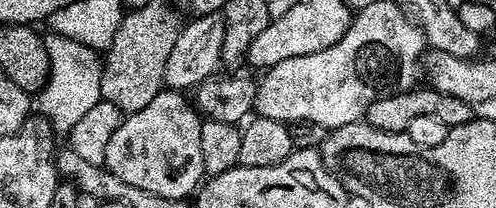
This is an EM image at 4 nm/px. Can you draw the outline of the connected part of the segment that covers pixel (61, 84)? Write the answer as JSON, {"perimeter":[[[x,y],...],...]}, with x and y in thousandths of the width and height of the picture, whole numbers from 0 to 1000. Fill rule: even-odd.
{"perimeter":[[[99,159],[89,173],[95,260],[101,274],[101,361],[93,418],[81,433],[75,505],[81,538],[121,644],[141,644],[143,611],[206,481],[202,457],[206,288],[202,260],[153,192],[131,188]]]}

